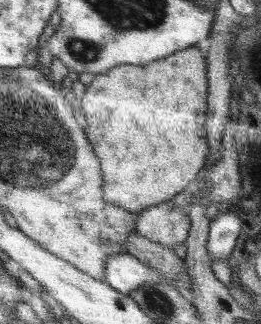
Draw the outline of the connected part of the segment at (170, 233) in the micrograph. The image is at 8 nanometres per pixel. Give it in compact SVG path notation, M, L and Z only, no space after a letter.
M168 201L145 208L135 222L140 235L172 250L186 242L191 227L189 216Z

